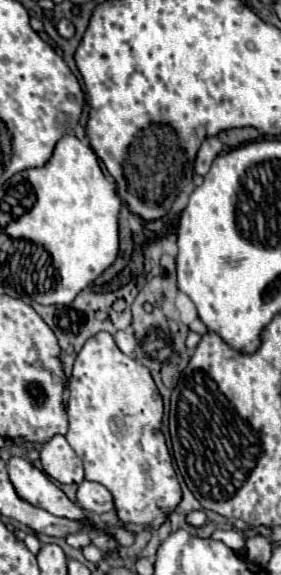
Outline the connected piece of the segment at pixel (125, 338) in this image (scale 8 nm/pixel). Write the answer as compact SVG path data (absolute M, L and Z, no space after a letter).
M120 330L120 332L114 336L114 340L116 340L118 348L120 348L124 354L128 354L128 356L132 356L132 354L134 354L134 348L136 348L136 338L134 338L134 334L132 334L132 332Z

